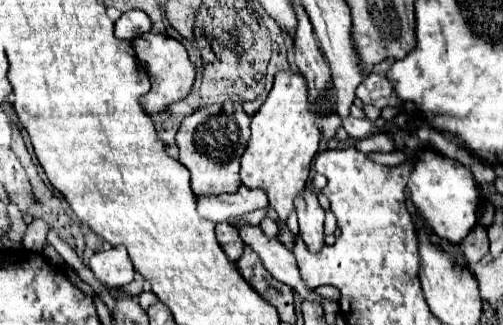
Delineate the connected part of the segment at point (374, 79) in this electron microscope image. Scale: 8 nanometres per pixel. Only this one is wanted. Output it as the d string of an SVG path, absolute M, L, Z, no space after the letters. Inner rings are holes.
M386 59L382 63L378 63L370 75L360 83L360 87L356 89L356 97L362 101L362 103L370 103L370 105L376 105L380 109L384 107L398 107L400 105L400 99L396 97L390 81L386 79L386 71L388 67L394 63L394 59Z

